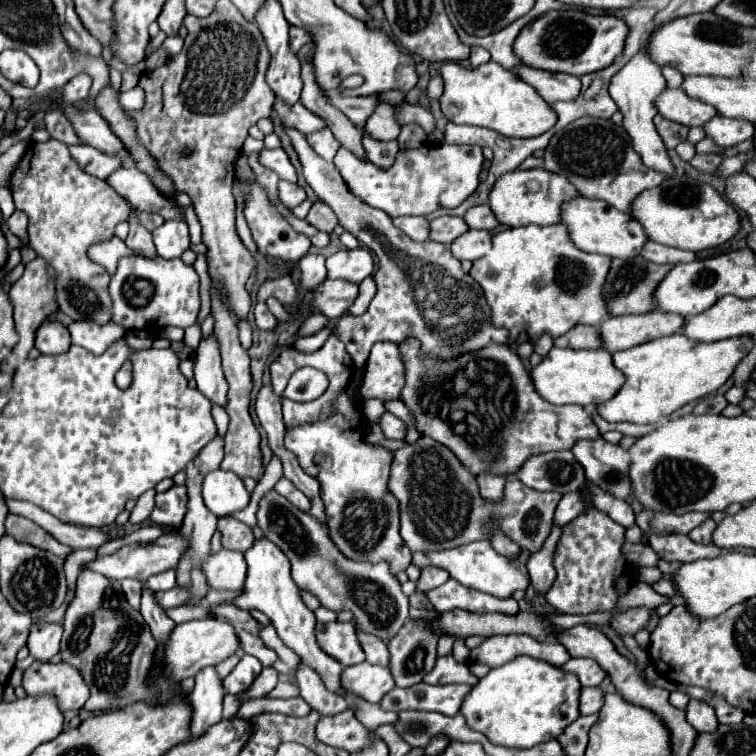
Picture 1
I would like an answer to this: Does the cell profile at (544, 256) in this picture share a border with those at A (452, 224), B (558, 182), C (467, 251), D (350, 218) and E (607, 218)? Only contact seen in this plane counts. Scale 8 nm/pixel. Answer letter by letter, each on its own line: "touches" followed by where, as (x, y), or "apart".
A: apart
B: touches (535, 224)
C: touches (487, 251)
D: touches (490, 307)
E: touches (580, 248)

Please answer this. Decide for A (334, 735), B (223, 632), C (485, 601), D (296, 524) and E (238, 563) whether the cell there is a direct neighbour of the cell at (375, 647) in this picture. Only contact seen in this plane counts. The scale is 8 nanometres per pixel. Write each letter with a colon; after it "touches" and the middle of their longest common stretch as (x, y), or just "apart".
A: apart
B: apart
C: apart
D: touches (373, 636)
E: apart

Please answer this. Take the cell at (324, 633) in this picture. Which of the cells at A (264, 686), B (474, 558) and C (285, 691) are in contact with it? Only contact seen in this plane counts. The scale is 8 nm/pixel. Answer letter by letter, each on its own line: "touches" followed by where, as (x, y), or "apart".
A: apart
B: apart
C: apart

